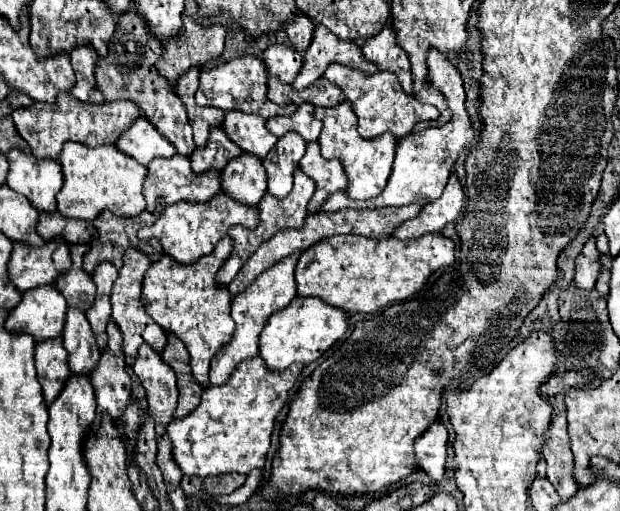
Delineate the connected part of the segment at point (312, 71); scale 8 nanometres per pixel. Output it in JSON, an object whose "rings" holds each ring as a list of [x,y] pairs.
{"rings":[[[316,26],[314,42],[310,44],[310,50],[306,50],[304,54],[302,70],[292,82],[292,88],[302,90],[314,84],[330,64],[342,64],[342,66],[360,70],[368,76],[376,72],[374,66],[370,66],[370,62],[362,58],[356,42],[342,42],[330,30],[326,30],[326,26]]]}

